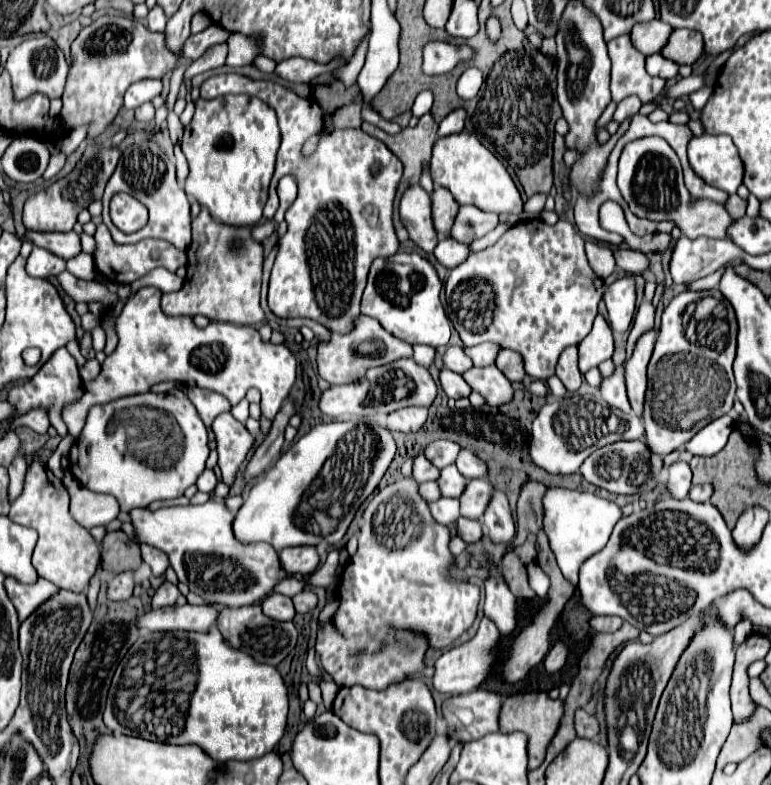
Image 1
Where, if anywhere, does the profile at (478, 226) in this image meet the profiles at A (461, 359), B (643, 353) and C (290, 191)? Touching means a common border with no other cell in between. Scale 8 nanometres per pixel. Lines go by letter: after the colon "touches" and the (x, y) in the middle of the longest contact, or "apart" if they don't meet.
A: apart
B: apart
C: apart

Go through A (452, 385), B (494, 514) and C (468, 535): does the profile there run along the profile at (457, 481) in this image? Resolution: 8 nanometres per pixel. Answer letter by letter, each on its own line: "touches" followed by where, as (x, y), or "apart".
A: apart
B: apart
C: apart

